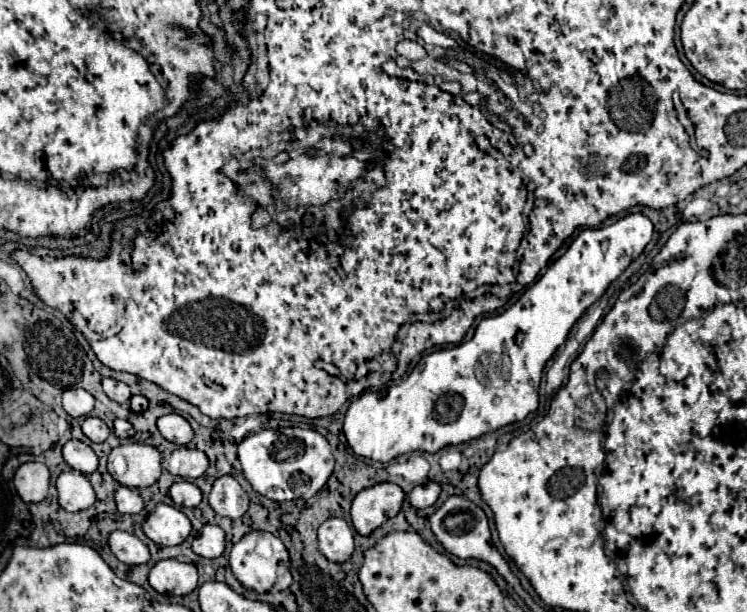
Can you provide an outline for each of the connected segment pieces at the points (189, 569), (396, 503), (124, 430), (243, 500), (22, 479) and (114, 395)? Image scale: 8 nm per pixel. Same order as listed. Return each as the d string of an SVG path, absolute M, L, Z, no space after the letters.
M161 559L151 567L149 583L165 595L187 595L197 587L197 567L179 559Z
M377 483L357 493L351 507L351 521L361 535L369 535L389 517L397 515L403 505L405 493L395 483Z
M115 419L115 435L117 437L121 437L121 439L131 439L133 435L135 435L135 429L133 429L133 425L129 423L129 421L125 421L125 419Z
M223 475L213 483L213 489L209 493L209 505L217 515L237 519L247 511L249 497L235 477Z
M23 463L17 467L13 483L25 503L39 503L49 489L49 469L43 463Z
M103 379L103 391L107 393L109 399L113 399L117 403L127 403L129 397L131 397L129 385L125 385L121 381L115 381L115 379Z

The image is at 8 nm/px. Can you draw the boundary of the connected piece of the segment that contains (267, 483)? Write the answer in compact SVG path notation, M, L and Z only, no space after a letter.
M283 427L283 429L261 429L255 435L245 437L237 449L241 469L251 487L273 501L311 499L333 473L333 453L329 441L315 429Z

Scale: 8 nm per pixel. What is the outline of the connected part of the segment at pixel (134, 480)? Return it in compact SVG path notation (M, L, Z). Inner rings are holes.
M127 443L127 445L119 445L111 451L109 461L107 461L107 471L111 473L111 477L125 485L125 487L135 487L135 489L143 489L143 487L151 487L159 477L161 477L161 453L157 447L153 445L143 445L143 443ZM117 455L123 455L127 461L127 473L117 475L113 471L113 459Z

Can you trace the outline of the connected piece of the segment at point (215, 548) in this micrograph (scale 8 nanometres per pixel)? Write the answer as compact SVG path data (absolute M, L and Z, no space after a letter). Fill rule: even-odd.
M203 525L201 533L193 539L193 551L201 557L215 559L225 549L225 533L217 525Z

